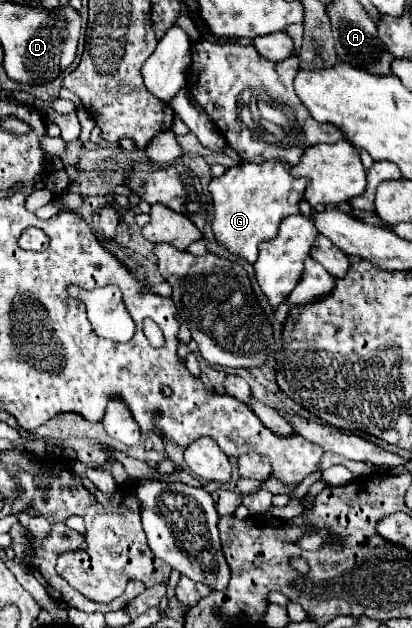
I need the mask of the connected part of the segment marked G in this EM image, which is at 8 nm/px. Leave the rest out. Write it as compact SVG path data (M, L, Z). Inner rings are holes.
M265 161L261 165L241 163L227 169L221 177L209 183L209 191L213 197L215 241L235 257L247 263L255 263L257 245L275 237L283 217L299 213L297 205L307 183L307 179L293 179L289 175L289 167L279 161Z

